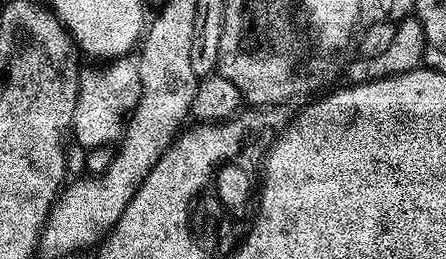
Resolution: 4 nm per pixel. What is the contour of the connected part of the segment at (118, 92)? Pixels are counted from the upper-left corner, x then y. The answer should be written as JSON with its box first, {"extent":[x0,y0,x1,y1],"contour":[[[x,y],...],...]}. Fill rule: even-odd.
{"extent":[72,57,142,151],"contour":[[[128,57],[115,62],[112,71],[92,73],[79,80],[72,137],[75,144],[87,151],[107,148],[123,136],[127,117],[137,108],[142,97],[142,84],[135,62]]]}

